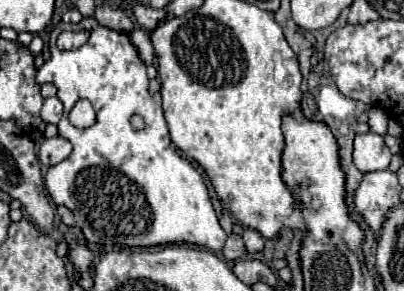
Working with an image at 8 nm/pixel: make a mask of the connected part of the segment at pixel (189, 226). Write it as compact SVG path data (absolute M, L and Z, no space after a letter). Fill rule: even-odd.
M94 17L82 19L78 25L70 25L70 23L60 23L60 25L56 25L54 31L50 33L50 59L38 69L36 81L38 81L40 85L42 85L42 83L54 83L54 85L58 87L58 99L64 103L64 113L62 113L62 119L60 119L60 123L58 123L58 131L60 131L60 137L68 139L68 141L72 143L72 147L74 147L68 159L64 159L62 163L58 163L58 165L54 165L54 167L48 169L48 173L46 173L46 177L44 177L46 189L48 189L48 193L50 193L50 197L52 197L52 201L54 201L56 205L64 205L64 207L68 207L68 209L74 213L76 225L82 229L82 233L84 233L84 237L88 239L88 243L94 243L94 245L108 245L108 243L114 243L114 245L120 245L120 247L156 247L156 245L166 245L166 243L192 243L192 245L200 245L200 247L206 247L206 249L212 249L212 251L220 251L220 249L224 247L226 233L224 233L224 229L220 227L218 217L216 217L216 213L214 213L214 207L212 207L212 201L210 201L210 195L208 195L204 177L198 173L198 169L196 169L188 159L184 159L176 149L170 147L172 141L170 141L170 135L168 135L166 119L164 119L164 115L162 115L162 97L160 97L160 93L150 93L150 89L148 89L146 65L142 63L142 59L140 59L136 47L132 45L132 41L130 41L130 37L128 37L126 33L120 33L120 31L102 27ZM62 31L90 31L90 37L88 37L88 41L86 41L82 47L78 47L78 49L60 51L60 49L56 47L56 39L58 39L58 35L60 35ZM82 97L86 97L86 99L92 103L92 107L94 107L94 111L96 111L96 115L98 115L98 123L92 125L92 127L88 127L88 129L76 129L76 127L72 127L72 123L68 121L70 109L72 109L74 103L76 103L78 99L82 99ZM134 113L142 115L144 121L146 121L146 127L144 127L142 131L134 131L134 129L130 127L130 117L132 117Z

